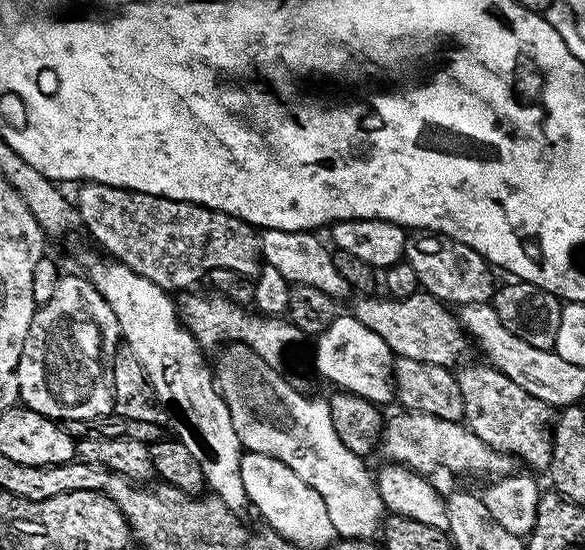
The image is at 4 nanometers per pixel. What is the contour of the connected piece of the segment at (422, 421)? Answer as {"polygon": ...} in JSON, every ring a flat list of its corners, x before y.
{"polygon":[[423,412,400,413,393,417,390,415,384,423,379,450,386,461,411,468,428,478,434,477,434,472,452,472,455,476,463,476,468,472,471,476,498,478,510,476,516,471,514,456,493,450,493,446,485,446,485,442,481,442,481,438,477,438,477,434,473,434,466,423,445,421]]}

